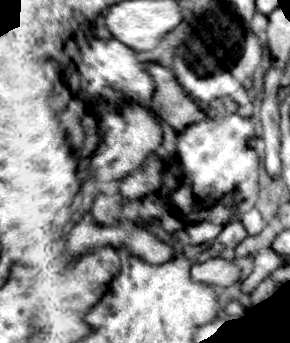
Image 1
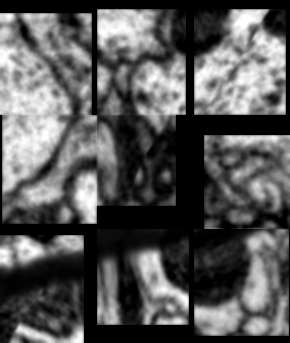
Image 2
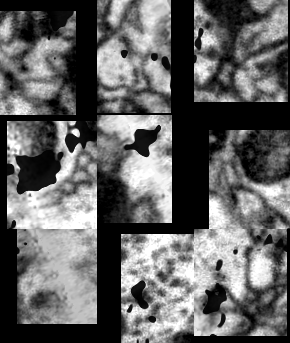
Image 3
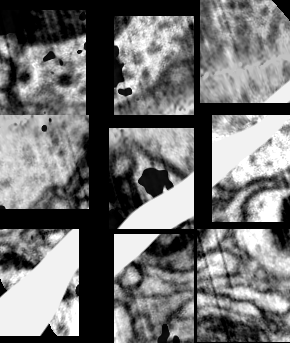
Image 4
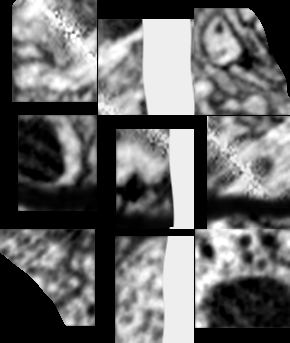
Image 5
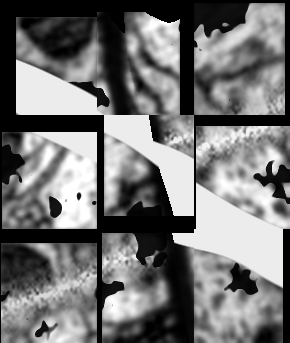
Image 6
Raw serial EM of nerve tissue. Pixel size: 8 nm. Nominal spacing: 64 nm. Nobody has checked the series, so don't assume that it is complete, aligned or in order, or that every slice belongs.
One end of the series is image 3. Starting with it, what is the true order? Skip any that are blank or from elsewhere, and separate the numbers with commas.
3, 2, 6, 1, 5, 4

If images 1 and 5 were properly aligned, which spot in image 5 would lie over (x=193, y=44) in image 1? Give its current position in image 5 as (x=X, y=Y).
(x=39, y=174)

